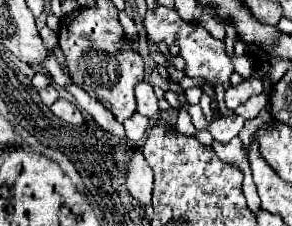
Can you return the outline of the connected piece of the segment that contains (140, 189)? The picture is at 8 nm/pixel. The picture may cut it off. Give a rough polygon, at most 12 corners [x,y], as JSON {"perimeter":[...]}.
{"perimeter":[[141,152],[129,170],[129,192],[141,204],[151,202],[153,170]]}

